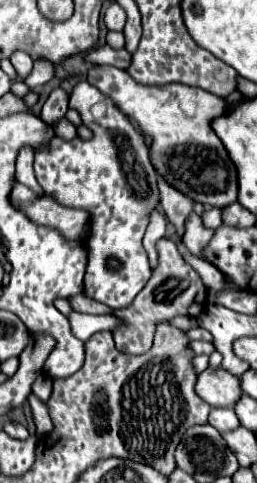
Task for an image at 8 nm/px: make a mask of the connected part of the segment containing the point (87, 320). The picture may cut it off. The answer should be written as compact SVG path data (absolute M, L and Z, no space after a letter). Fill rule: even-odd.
M73 311L69 317L69 325L71 325L71 333L75 333L75 337L79 337L79 341L87 341L93 333L103 331L103 329L115 329L115 325L123 325L123 321L119 321L119 317L115 317L113 313L109 315L85 315L79 311Z

